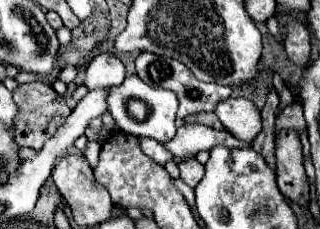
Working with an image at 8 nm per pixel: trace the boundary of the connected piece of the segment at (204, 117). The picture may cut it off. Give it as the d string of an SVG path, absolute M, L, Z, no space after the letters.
M213 112L211 114L193 114L193 116L187 116L185 122L187 124L205 124L205 126L221 130L221 122L217 120L217 116Z

